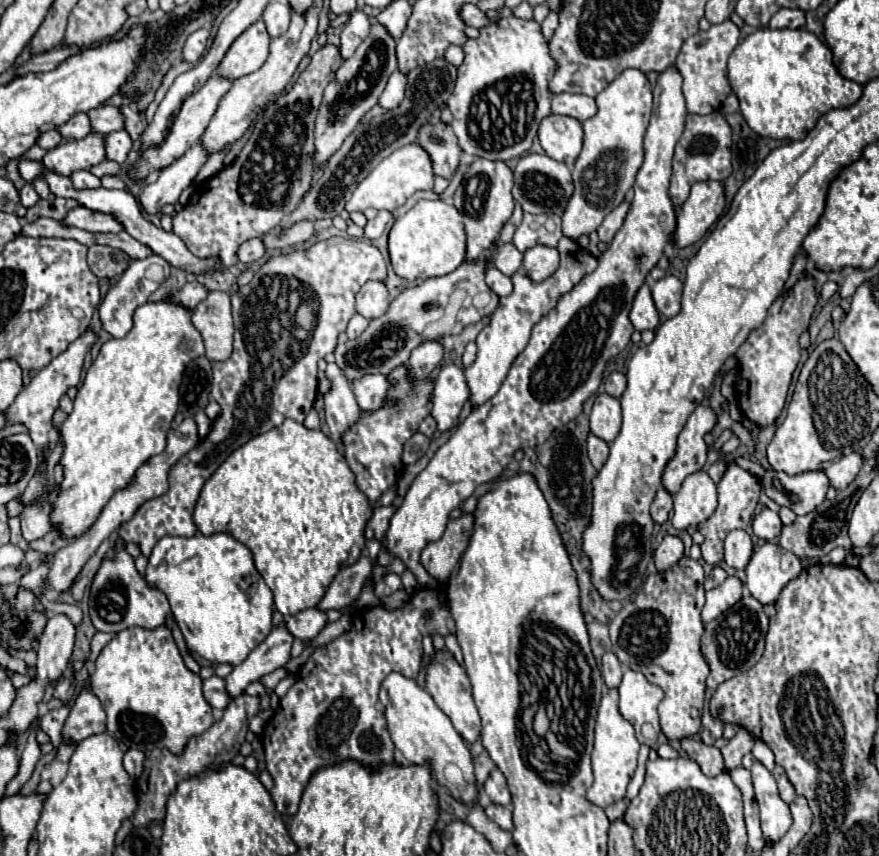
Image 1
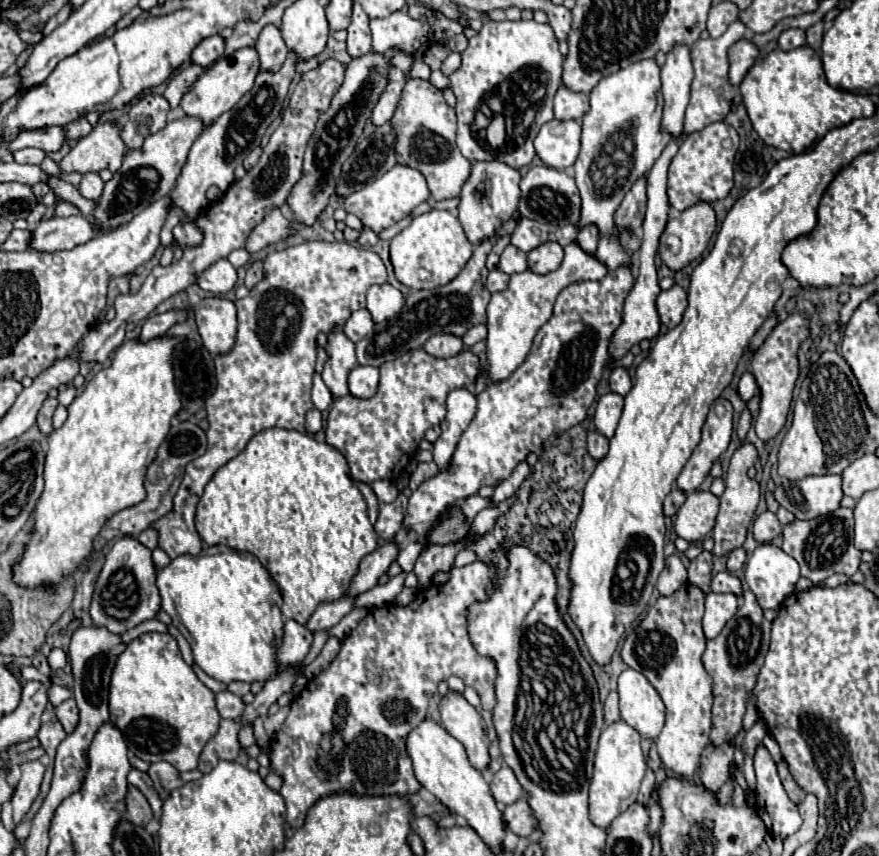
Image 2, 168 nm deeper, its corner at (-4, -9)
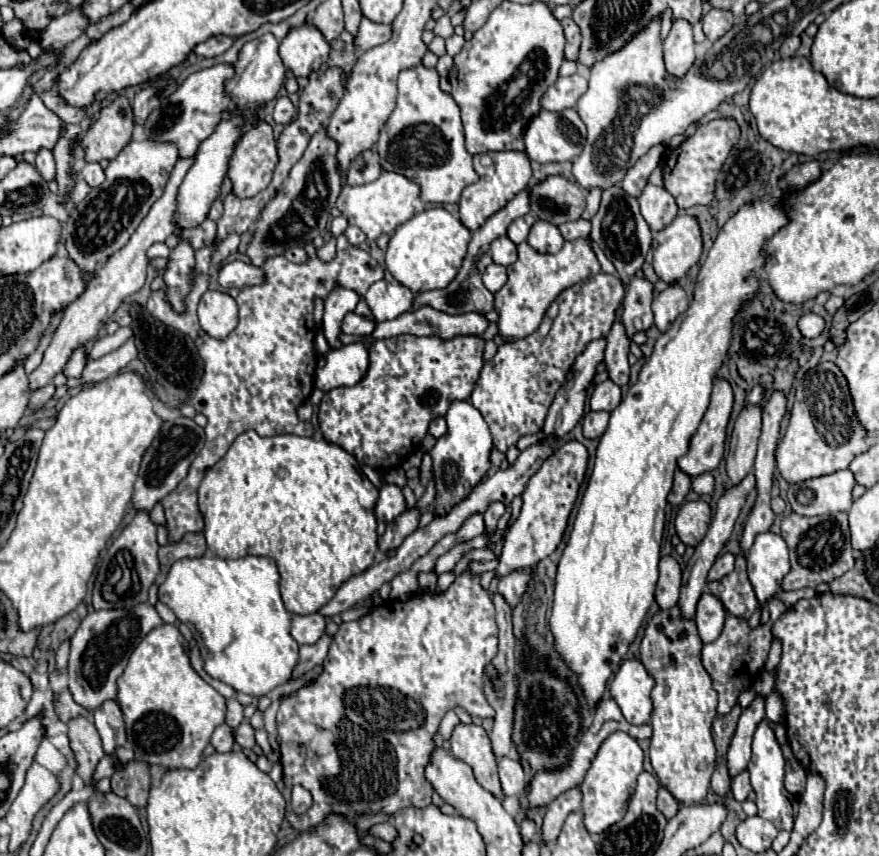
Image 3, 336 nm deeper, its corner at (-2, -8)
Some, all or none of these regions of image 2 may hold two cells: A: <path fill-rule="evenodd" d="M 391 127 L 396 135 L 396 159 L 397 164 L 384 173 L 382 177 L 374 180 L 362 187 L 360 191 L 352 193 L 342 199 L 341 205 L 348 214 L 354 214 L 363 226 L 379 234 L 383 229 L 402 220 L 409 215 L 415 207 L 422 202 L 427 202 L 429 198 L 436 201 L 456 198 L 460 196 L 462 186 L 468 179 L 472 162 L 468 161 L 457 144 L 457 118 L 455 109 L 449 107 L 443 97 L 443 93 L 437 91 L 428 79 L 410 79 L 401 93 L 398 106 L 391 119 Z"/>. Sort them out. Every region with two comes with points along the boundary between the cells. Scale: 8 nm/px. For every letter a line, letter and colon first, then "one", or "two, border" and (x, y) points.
A: two, border (397, 164), (401, 163), (417, 168), (425, 178), (431, 197)

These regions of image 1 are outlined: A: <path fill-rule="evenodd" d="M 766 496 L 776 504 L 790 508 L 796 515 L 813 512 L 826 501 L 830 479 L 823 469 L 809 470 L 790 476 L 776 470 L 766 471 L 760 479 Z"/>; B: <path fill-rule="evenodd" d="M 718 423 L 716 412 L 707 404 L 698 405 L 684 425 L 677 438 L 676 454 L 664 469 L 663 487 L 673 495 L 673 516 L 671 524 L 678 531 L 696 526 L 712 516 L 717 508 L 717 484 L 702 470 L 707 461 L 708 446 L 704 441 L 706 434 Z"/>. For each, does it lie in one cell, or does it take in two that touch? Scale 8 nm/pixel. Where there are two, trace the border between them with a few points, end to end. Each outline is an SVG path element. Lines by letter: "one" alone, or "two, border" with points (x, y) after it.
A: one
B: two, border (701, 470), (690, 473), (672, 494)

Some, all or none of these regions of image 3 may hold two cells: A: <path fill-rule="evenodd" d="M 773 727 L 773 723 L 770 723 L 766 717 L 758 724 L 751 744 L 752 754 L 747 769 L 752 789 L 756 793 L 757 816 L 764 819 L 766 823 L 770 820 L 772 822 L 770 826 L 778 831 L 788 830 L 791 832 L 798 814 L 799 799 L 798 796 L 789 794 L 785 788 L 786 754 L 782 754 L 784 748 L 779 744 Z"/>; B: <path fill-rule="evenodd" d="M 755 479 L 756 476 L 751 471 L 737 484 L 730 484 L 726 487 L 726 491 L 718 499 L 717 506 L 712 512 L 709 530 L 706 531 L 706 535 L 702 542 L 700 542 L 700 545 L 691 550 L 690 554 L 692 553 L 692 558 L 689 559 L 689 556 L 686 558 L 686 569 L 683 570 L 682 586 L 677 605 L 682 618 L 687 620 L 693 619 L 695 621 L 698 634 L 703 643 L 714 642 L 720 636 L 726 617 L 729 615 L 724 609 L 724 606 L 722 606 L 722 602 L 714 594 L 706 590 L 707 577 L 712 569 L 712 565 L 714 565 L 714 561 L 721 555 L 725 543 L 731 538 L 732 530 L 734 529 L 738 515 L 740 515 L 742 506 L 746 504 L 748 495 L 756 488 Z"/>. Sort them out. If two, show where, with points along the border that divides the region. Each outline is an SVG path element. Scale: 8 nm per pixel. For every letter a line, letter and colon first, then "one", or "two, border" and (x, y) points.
A: one
B: two, border (705, 589), (699, 595), (693, 618)

